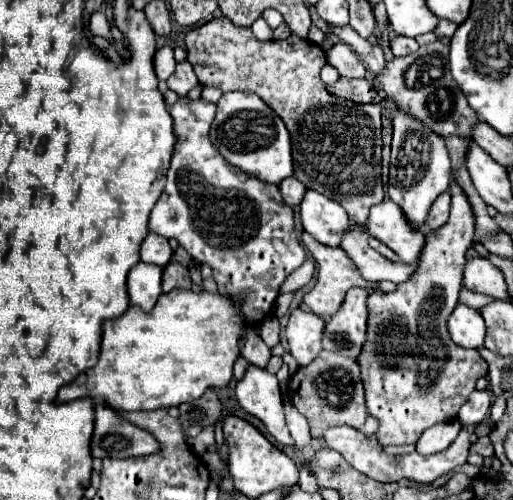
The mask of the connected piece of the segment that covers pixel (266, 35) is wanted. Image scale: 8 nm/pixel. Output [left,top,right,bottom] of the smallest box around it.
[251,18,273,40]

